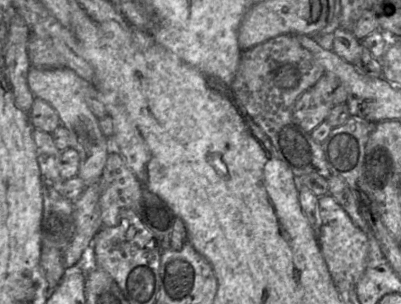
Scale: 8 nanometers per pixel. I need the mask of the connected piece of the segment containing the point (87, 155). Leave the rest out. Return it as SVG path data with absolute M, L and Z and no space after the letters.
M31 67L28 72L27 82L34 97L49 103L57 112L61 123L60 125L65 127L69 132L70 148L75 149L80 157L79 170L76 176L84 182L86 187L95 182L99 182L109 153L109 140L101 132L98 118L92 113L85 101L85 92L88 86L92 84L83 80L68 68L41 69Z

